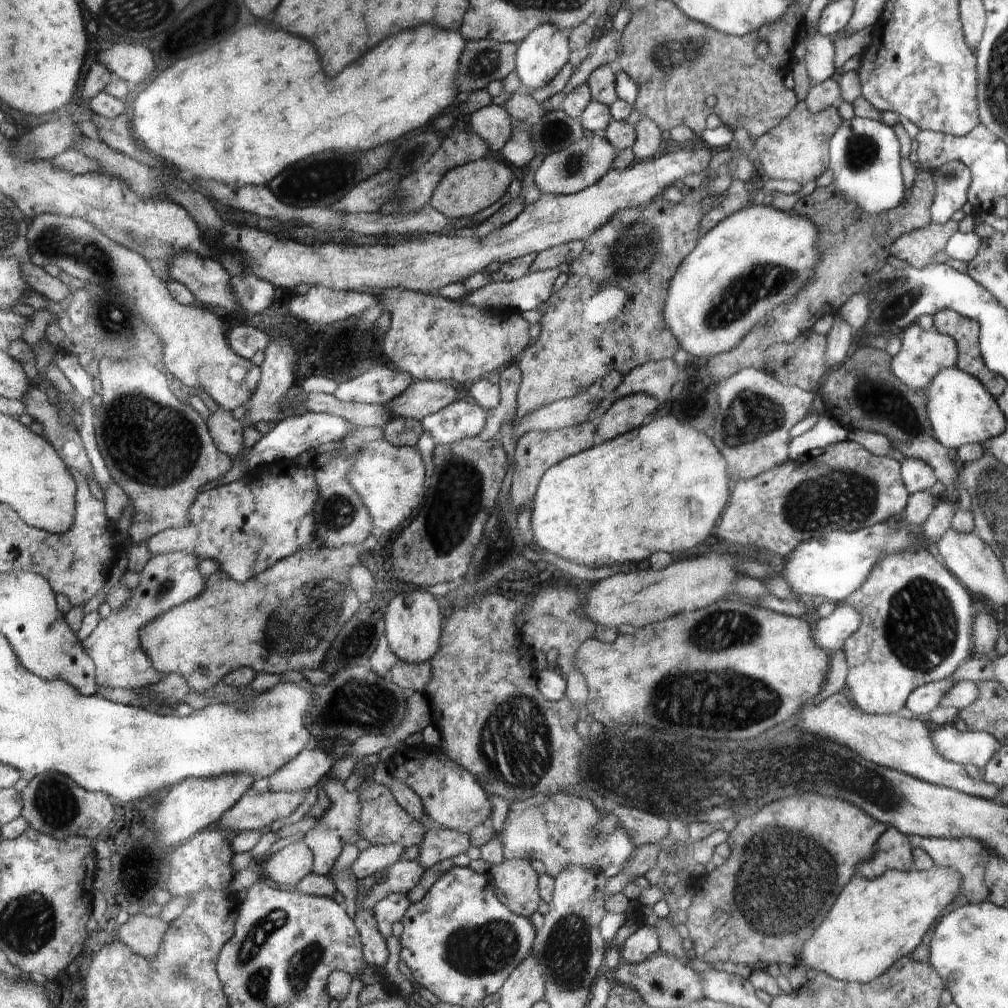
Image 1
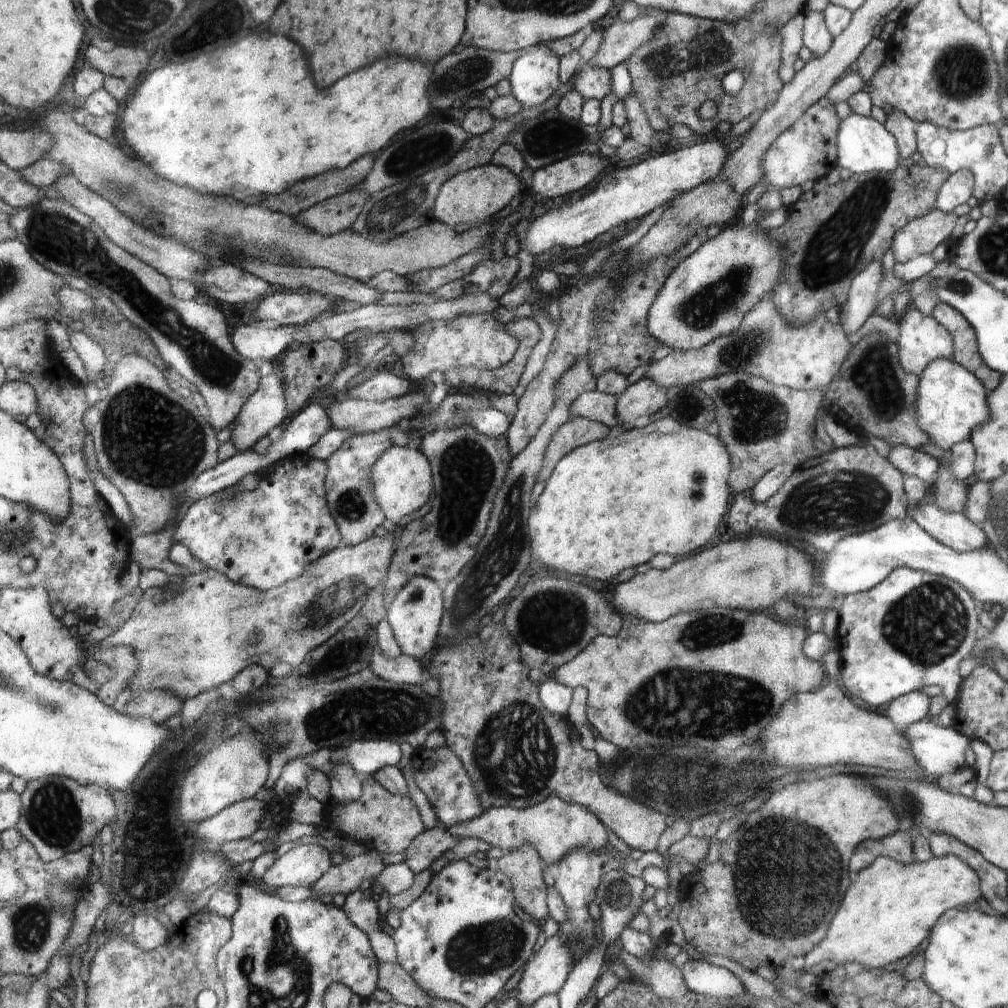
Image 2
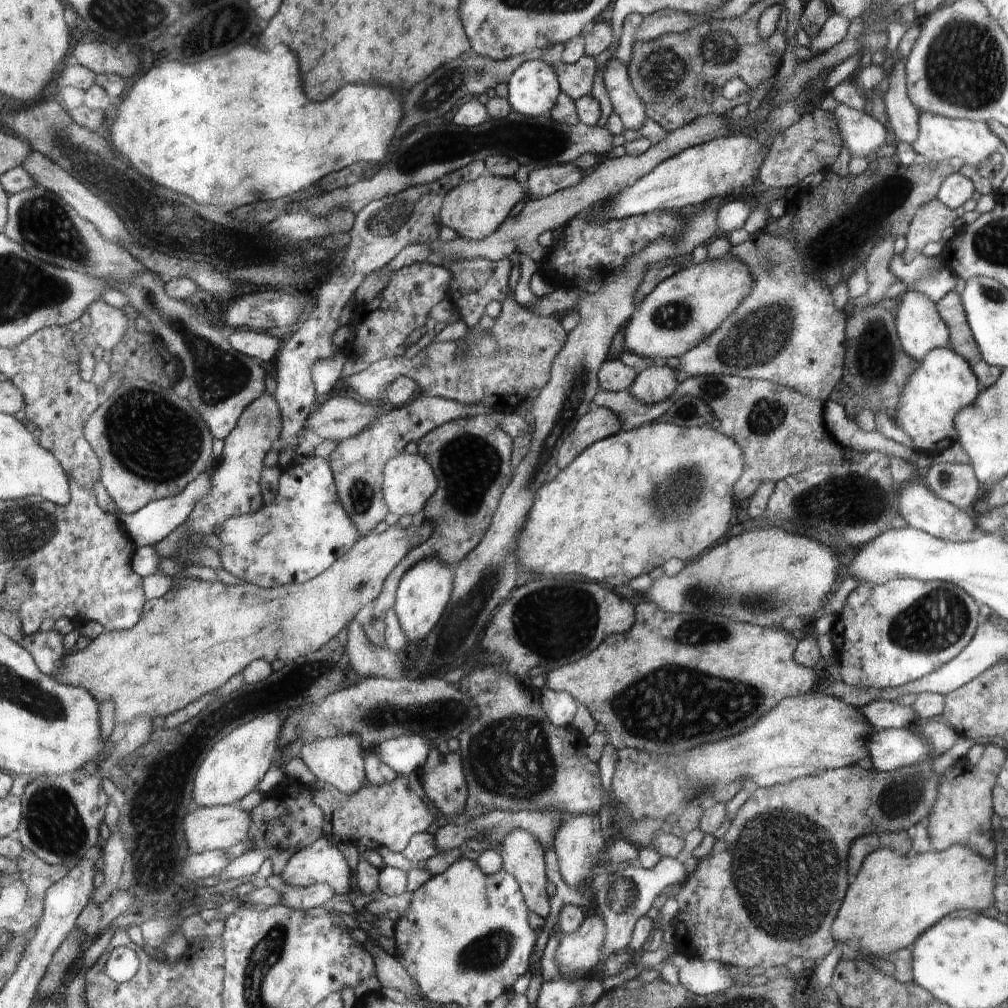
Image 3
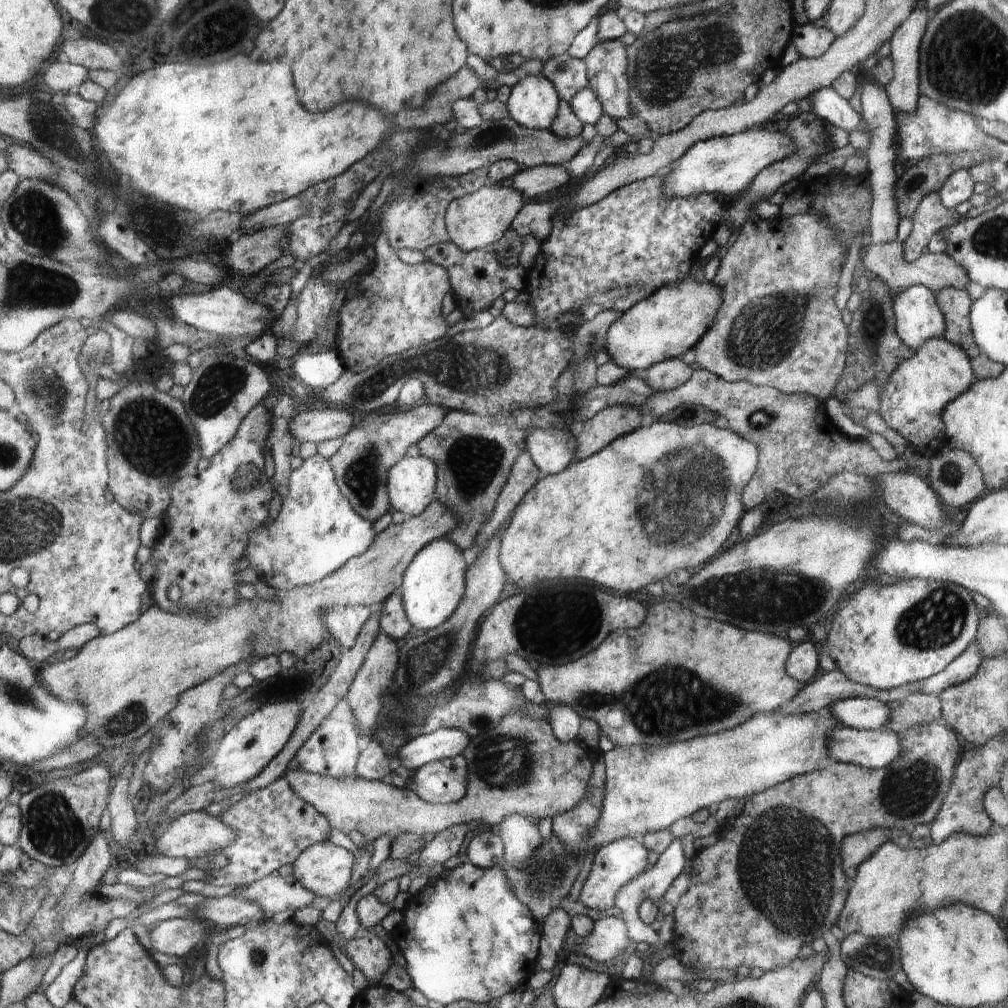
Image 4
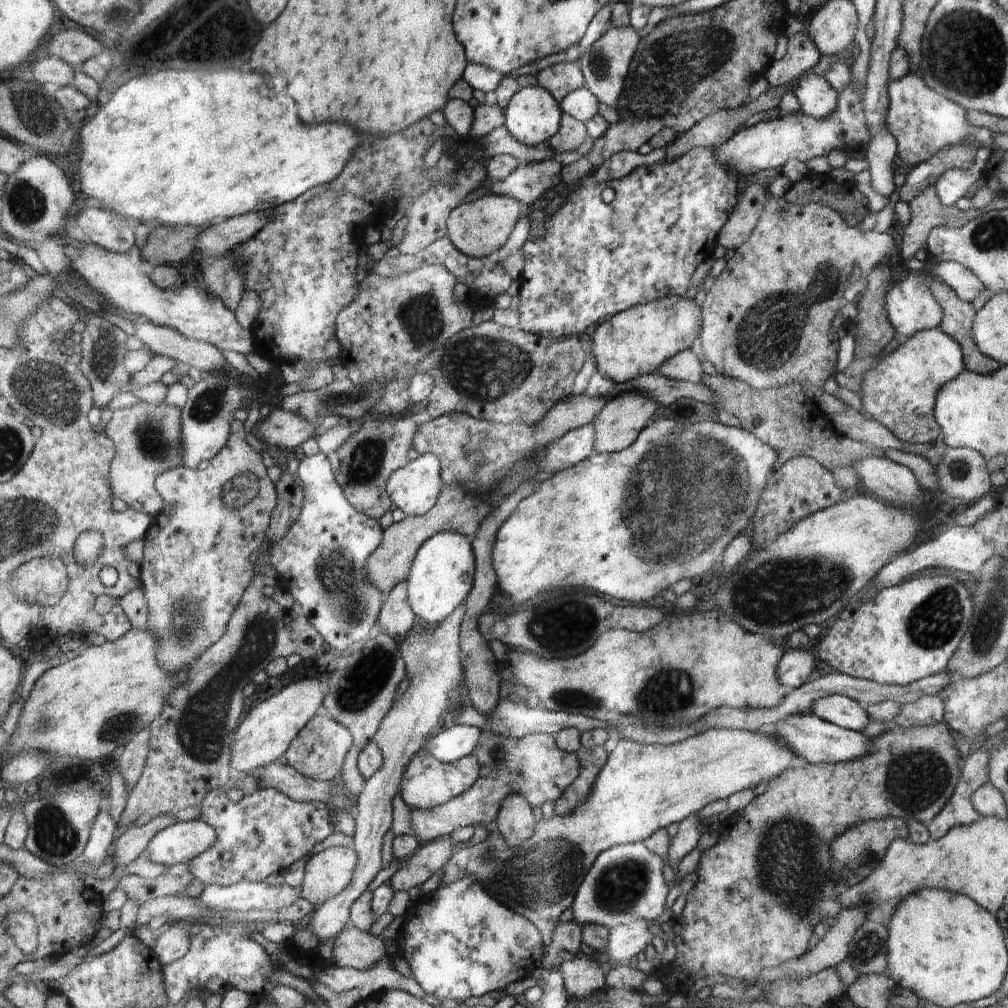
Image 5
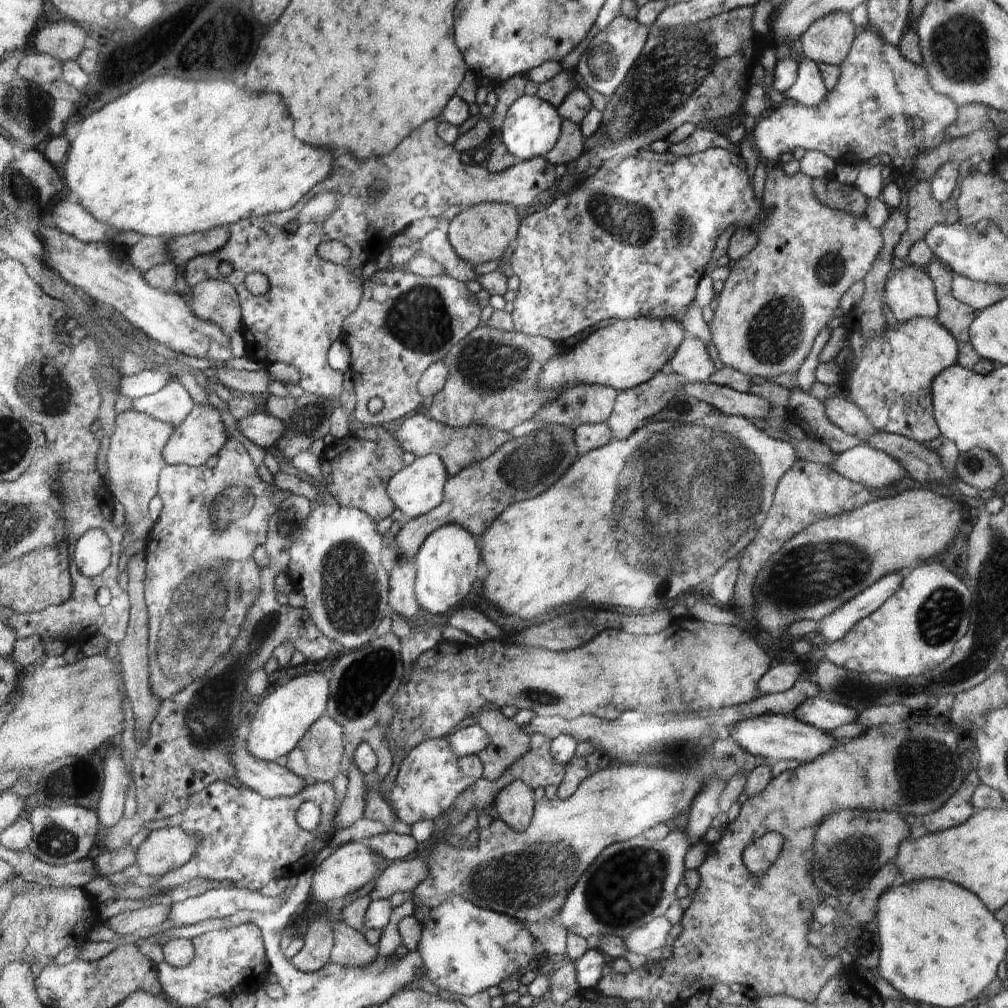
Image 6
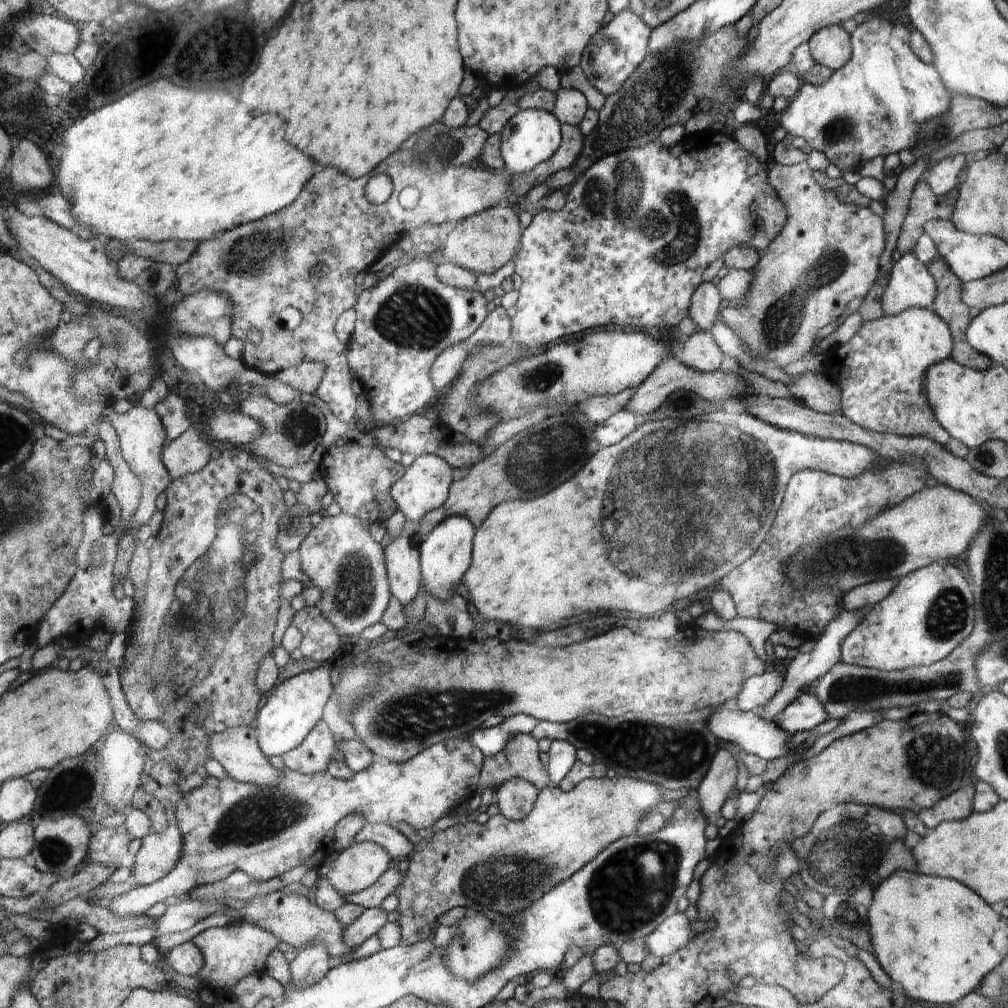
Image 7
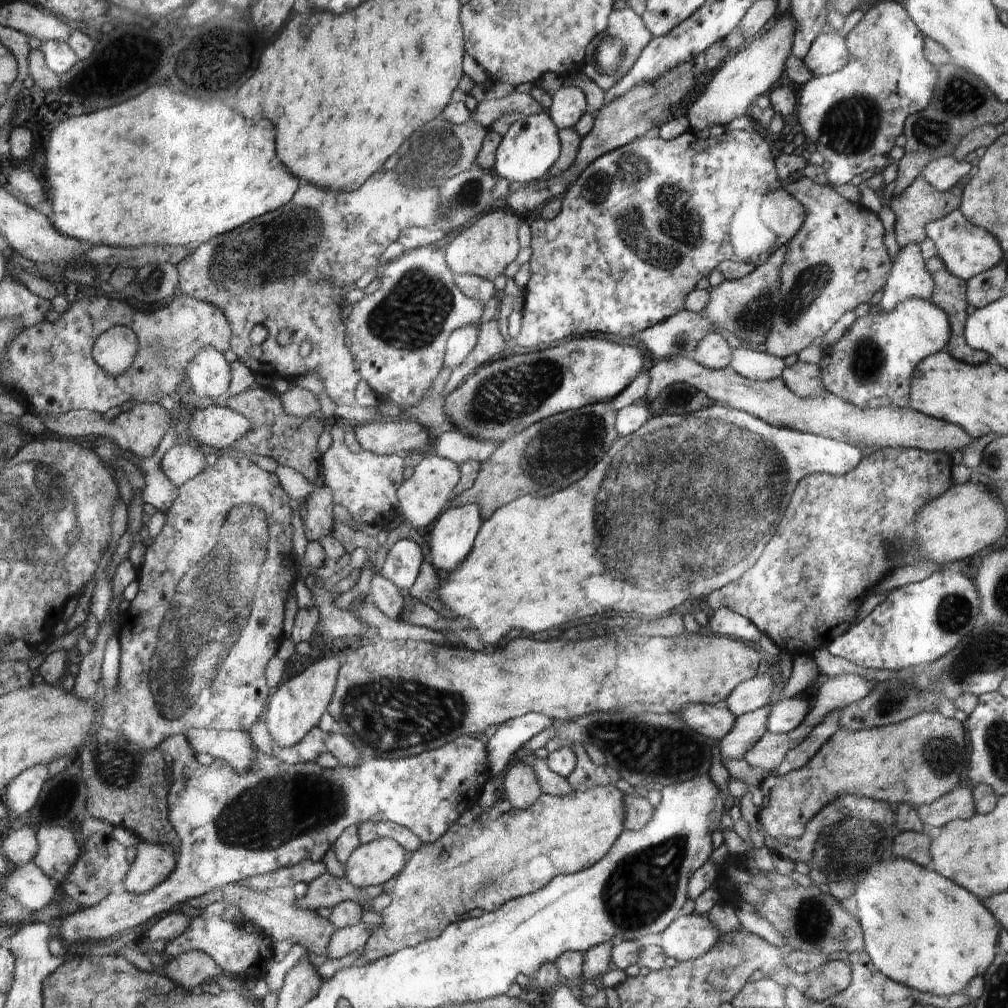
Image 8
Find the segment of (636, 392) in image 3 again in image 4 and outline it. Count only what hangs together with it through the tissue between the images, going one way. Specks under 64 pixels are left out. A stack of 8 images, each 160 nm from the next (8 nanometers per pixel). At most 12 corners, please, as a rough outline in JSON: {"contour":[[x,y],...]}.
{"contour":[[678,358],[646,369],[646,382],[654,391],[669,391],[692,376]]}

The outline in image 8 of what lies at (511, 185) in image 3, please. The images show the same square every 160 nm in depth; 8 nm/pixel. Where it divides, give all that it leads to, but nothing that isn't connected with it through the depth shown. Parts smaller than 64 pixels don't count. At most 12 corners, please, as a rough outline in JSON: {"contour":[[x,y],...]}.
{"contour":[[492,209],[446,243],[454,275],[493,281],[518,256],[519,216]]}

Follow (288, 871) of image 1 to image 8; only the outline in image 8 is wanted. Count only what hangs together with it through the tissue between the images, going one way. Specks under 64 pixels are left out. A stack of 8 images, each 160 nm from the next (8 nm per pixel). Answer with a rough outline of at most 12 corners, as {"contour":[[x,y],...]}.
{"contour":[[391,838],[360,844],[345,862],[355,887],[388,885],[404,868]]}

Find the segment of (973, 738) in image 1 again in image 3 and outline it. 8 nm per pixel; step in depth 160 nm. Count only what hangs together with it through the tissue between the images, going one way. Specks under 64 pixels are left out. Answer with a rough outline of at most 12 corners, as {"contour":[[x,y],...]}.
{"contour":[[872,730],[867,765],[893,771],[929,756],[910,730]]}

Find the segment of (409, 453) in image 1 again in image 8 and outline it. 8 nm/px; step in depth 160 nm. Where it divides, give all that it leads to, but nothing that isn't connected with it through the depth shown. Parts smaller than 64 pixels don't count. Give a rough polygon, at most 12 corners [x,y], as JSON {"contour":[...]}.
{"contour":[[436,455],[397,488],[400,515],[416,529],[442,514],[460,480]]}

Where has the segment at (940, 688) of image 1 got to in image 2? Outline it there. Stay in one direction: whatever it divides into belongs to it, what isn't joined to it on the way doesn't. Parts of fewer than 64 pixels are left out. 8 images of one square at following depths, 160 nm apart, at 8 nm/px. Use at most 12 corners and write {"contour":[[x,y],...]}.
{"contour":[[904,693],[879,710],[905,729],[928,718],[930,697]]}

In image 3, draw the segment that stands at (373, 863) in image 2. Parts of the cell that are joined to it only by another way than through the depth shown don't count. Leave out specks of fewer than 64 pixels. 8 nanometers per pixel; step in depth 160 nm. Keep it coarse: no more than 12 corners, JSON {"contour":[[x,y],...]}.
{"contour":[[272,875],[279,904],[298,910],[320,907],[335,894],[322,883],[297,887]]}

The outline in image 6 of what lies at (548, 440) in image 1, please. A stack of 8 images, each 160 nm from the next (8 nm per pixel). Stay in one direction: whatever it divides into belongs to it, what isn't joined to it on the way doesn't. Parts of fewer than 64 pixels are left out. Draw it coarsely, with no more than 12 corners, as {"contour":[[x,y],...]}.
{"contour":[[658,373],[618,391],[606,420],[611,440],[626,440],[638,422],[662,411],[685,381]]}

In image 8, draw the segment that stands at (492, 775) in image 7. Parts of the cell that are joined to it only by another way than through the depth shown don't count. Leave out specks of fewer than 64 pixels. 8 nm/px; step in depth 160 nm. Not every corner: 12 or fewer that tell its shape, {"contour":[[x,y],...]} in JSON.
{"contour":[[518,749],[511,764],[535,770],[543,792],[555,797],[574,792],[567,777],[552,772],[534,752]]}

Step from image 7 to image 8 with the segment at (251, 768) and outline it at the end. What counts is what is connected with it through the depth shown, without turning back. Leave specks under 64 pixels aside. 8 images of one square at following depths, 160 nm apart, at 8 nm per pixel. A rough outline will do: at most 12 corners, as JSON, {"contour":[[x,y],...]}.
{"contour":[[193,728],[194,754],[251,769],[256,748],[248,731]]}

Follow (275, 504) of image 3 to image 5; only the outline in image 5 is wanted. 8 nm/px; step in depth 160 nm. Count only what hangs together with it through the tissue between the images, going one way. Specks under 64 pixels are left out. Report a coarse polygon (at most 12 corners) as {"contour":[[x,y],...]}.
{"contour":[[322,451],[300,461],[299,517],[270,550],[283,588],[338,650],[368,638],[378,519]]}

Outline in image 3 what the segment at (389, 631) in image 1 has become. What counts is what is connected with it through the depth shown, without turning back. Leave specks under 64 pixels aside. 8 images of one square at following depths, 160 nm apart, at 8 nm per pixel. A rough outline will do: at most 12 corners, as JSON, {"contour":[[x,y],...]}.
{"contour":[[438,557],[401,578],[393,606],[410,642],[438,624],[454,572]]}

